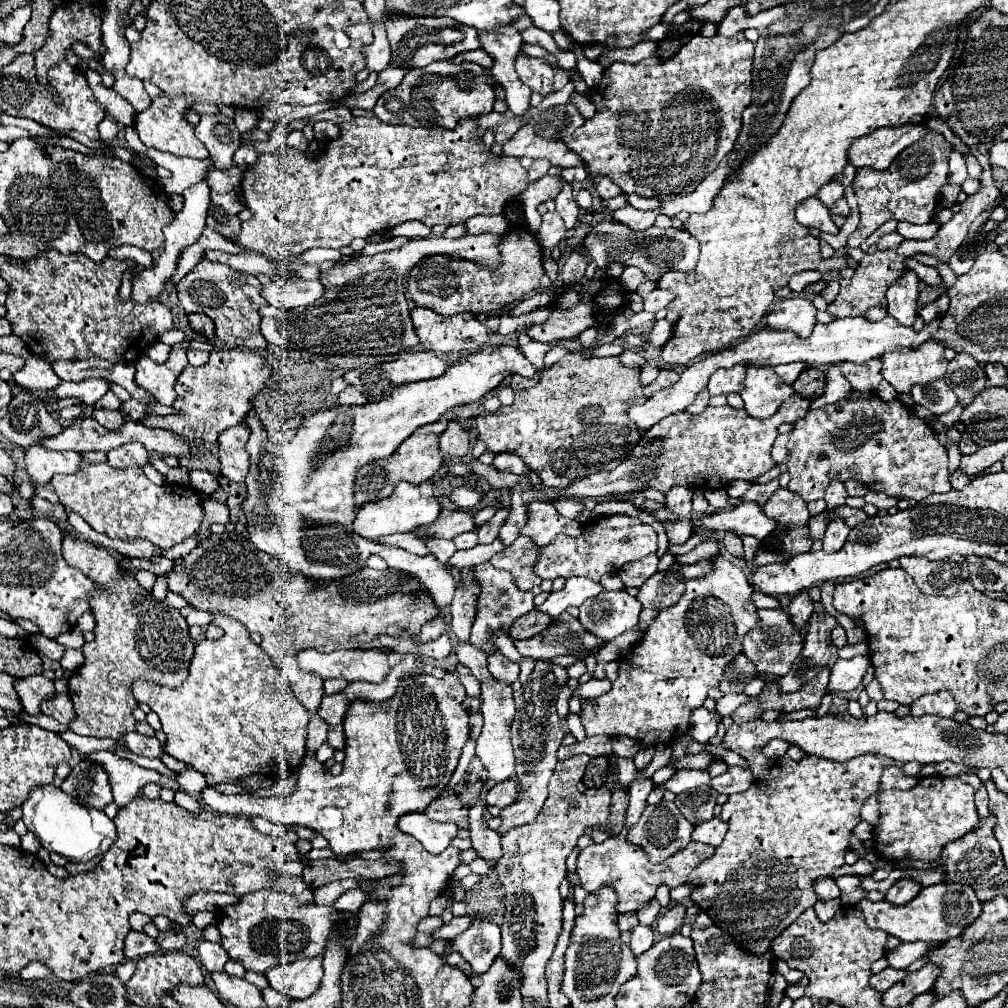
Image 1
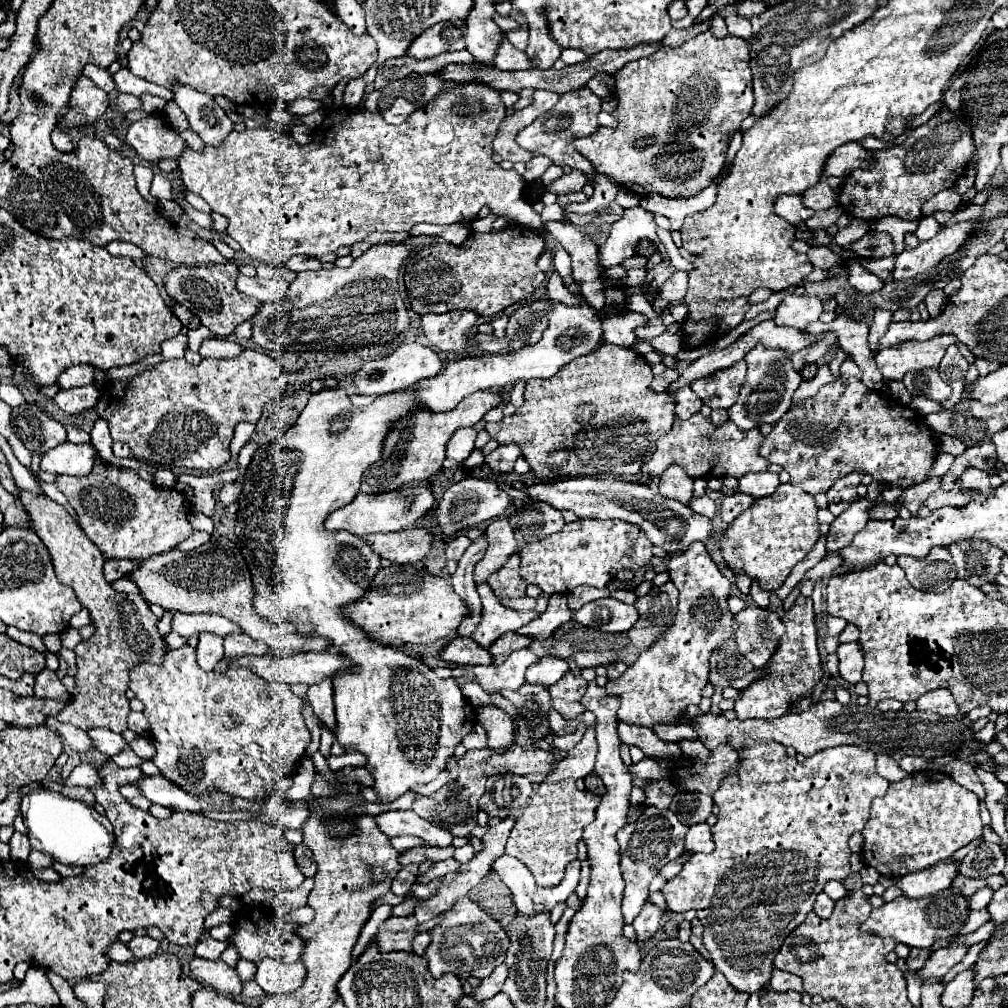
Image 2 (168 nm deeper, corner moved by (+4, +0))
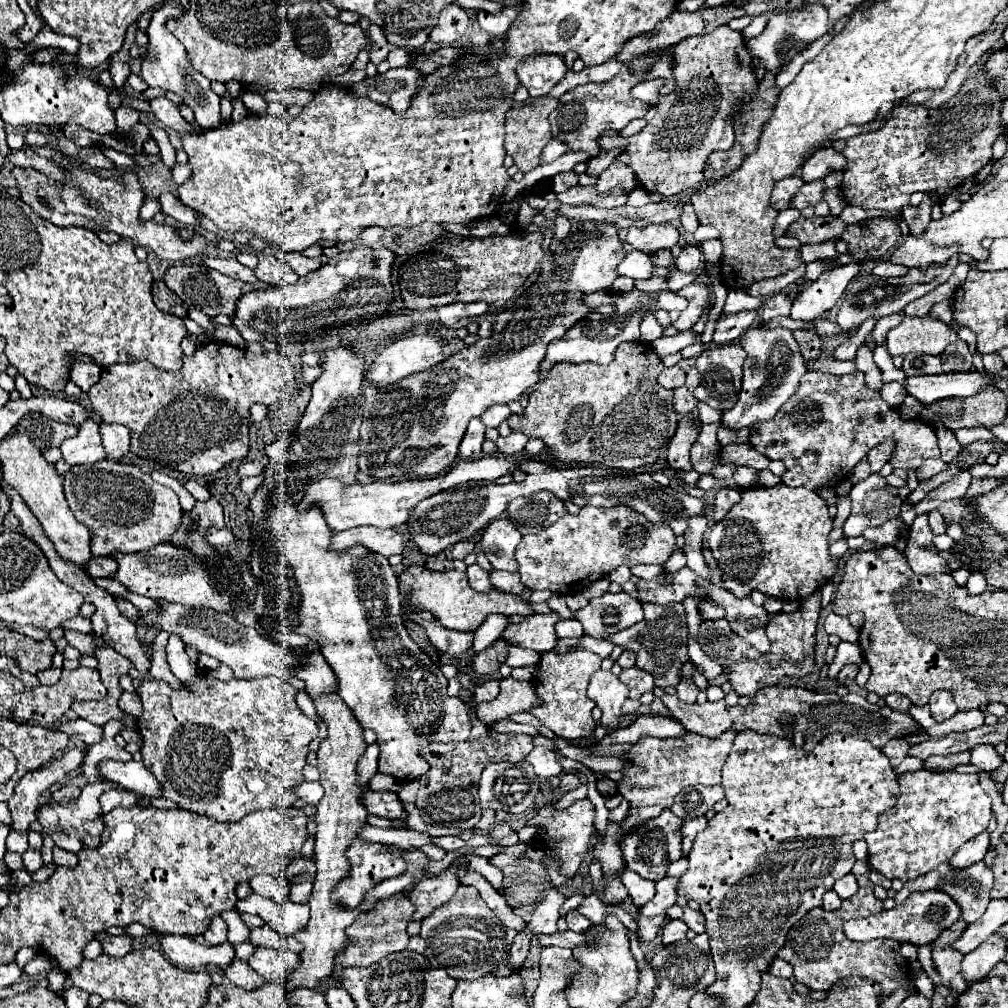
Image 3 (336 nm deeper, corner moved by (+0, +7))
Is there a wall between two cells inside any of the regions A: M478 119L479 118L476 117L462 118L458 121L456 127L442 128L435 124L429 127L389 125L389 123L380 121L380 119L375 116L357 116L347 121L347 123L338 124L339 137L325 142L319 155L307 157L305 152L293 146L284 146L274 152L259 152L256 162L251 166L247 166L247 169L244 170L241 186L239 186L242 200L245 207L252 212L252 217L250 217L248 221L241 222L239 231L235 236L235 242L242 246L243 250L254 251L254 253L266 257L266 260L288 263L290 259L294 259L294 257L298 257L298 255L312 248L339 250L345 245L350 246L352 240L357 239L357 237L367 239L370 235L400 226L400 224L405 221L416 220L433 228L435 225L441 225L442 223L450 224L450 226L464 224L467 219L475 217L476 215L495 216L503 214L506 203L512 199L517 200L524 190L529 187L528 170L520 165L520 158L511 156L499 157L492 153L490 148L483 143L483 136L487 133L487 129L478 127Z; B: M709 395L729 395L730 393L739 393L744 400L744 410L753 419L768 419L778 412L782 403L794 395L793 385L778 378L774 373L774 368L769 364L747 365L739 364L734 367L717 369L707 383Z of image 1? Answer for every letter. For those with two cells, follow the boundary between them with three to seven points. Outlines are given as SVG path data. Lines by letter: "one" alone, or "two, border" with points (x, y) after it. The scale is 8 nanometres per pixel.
A: one
B: two, border (746, 366), (744, 382), (740, 393)

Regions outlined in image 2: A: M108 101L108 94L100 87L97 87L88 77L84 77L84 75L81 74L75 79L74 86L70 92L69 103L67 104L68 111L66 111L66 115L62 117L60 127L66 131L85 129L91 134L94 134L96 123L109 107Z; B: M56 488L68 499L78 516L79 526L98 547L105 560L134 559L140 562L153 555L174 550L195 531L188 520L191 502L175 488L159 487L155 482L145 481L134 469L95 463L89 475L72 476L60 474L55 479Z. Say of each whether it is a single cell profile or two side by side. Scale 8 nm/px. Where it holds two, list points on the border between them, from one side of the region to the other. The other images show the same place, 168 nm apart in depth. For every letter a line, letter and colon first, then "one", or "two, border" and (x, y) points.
A: one
B: one

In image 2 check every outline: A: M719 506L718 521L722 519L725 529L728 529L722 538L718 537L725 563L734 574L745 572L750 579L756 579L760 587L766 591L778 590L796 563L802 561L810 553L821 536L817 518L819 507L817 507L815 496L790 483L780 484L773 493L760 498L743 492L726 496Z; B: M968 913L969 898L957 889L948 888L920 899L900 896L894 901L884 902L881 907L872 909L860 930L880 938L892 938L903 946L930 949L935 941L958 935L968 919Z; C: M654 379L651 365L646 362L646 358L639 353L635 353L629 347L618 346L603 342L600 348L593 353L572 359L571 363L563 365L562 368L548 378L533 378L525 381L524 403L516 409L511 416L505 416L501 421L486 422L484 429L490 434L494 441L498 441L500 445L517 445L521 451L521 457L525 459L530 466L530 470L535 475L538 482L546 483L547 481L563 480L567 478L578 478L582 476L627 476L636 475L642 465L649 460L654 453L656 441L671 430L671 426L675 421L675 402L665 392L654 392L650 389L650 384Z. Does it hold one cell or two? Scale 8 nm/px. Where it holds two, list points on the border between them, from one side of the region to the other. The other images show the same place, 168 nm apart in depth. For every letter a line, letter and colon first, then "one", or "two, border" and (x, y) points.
A: two, border (755, 498), (748, 508), (740, 512), (725, 525)
B: one
C: one

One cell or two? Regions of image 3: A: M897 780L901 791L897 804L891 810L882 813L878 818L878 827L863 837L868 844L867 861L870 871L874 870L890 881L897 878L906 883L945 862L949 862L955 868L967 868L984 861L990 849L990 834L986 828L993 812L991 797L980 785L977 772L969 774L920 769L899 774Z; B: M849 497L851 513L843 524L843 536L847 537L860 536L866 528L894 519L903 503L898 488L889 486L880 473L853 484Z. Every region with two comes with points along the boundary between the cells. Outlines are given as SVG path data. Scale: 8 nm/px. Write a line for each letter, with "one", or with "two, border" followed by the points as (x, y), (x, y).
A: two, border (986, 830), (984, 829), (968, 839), (951, 856), (949, 861)
B: one

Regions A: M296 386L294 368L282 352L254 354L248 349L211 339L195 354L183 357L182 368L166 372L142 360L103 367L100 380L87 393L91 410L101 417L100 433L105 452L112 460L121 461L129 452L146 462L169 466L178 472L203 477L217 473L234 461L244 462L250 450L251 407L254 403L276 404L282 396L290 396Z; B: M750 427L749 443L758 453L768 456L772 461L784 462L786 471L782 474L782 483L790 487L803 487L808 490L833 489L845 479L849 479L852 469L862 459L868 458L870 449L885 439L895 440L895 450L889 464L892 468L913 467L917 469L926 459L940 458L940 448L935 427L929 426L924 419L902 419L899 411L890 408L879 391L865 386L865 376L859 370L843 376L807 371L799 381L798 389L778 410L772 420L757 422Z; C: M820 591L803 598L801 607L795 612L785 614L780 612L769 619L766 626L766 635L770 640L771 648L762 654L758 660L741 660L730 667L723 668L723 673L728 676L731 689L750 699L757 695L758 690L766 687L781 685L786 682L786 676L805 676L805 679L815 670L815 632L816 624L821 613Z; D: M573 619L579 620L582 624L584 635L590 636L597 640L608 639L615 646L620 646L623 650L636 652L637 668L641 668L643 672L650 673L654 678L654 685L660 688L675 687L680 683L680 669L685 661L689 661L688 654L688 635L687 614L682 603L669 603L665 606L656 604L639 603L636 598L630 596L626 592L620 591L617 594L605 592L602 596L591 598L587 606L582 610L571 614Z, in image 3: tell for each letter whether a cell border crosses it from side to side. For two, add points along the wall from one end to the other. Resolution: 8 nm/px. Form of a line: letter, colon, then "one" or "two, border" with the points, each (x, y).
A: two, border (101, 421), (107, 423), (116, 422), (124, 425), (129, 431), (129, 449), (131, 451)
B: one
C: one
D: two, border (643, 605), (643, 617), (639, 622), (617, 631), (608, 638)

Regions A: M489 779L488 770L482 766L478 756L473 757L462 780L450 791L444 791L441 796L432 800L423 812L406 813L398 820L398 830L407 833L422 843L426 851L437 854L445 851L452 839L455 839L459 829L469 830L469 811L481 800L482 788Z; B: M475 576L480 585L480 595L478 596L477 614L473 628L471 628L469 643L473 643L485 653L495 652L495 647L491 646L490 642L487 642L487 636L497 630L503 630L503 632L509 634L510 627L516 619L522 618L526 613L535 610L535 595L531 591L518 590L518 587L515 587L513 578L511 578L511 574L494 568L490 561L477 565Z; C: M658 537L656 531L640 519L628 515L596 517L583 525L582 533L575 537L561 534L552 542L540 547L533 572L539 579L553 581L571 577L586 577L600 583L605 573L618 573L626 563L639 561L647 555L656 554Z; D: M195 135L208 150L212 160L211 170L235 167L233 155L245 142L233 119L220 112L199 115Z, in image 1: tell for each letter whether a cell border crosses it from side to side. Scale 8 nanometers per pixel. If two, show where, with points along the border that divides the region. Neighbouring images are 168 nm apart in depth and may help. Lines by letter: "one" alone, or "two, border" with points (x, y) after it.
A: two, border (422, 812), (436, 821), (453, 822), (459, 828)
B: one
C: one
D: one

